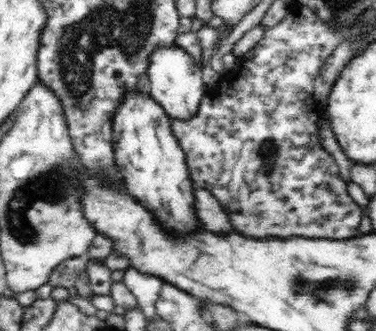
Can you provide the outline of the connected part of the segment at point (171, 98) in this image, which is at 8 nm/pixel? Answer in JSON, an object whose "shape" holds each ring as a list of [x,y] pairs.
{"shape":[[[157,43],[157,47],[153,47],[148,55],[148,63],[146,71],[151,84],[152,99],[163,107],[170,119],[191,119],[197,113],[199,103],[205,95],[199,62],[177,43],[169,43],[168,46]]]}

